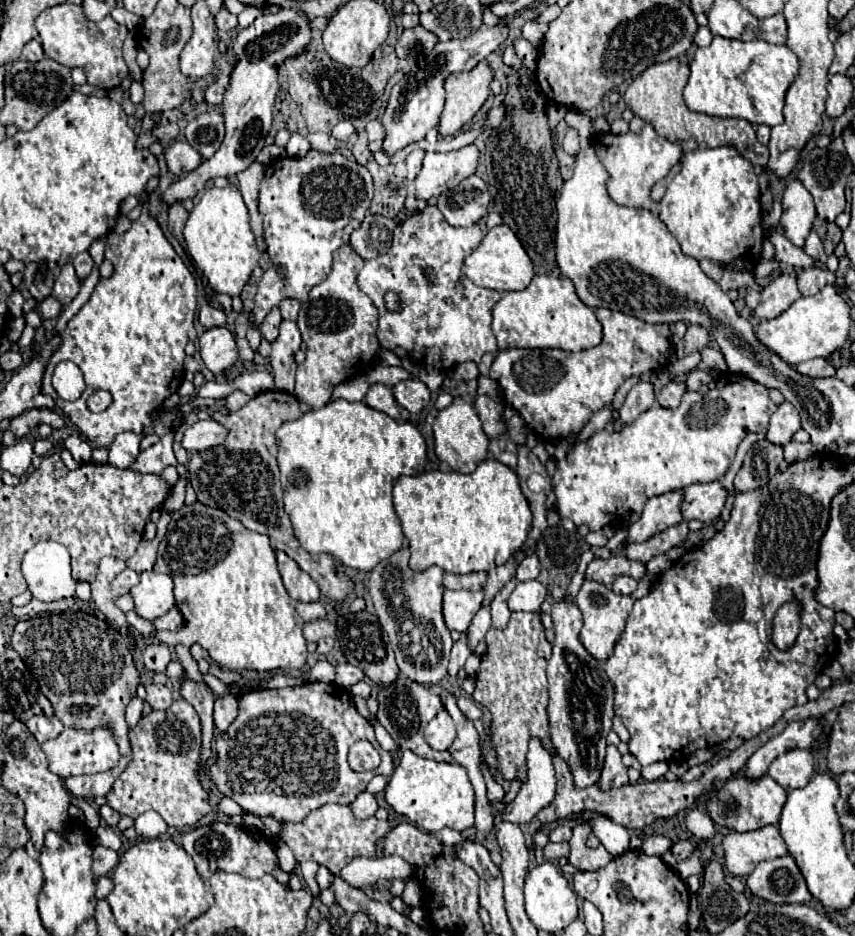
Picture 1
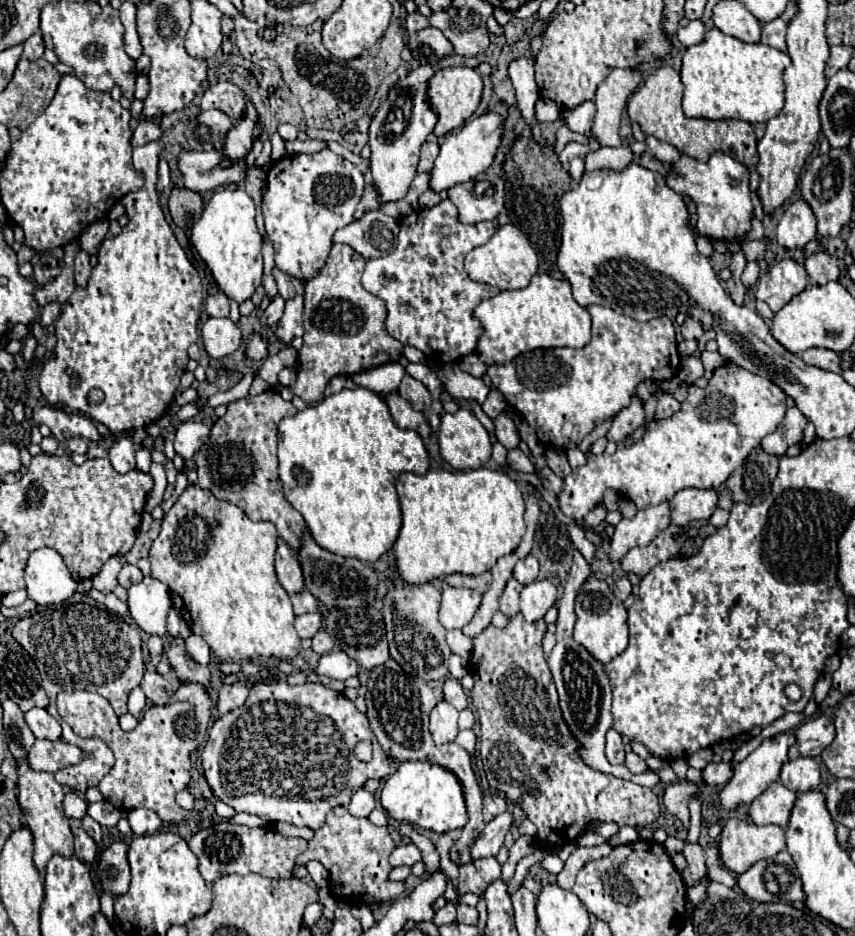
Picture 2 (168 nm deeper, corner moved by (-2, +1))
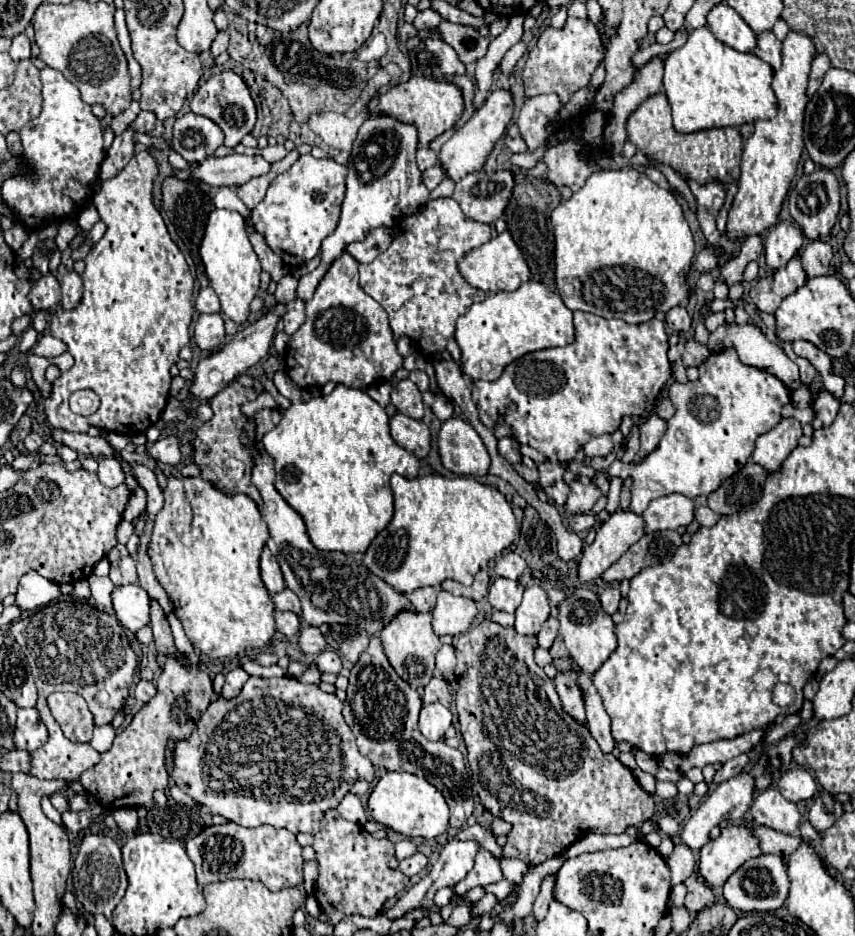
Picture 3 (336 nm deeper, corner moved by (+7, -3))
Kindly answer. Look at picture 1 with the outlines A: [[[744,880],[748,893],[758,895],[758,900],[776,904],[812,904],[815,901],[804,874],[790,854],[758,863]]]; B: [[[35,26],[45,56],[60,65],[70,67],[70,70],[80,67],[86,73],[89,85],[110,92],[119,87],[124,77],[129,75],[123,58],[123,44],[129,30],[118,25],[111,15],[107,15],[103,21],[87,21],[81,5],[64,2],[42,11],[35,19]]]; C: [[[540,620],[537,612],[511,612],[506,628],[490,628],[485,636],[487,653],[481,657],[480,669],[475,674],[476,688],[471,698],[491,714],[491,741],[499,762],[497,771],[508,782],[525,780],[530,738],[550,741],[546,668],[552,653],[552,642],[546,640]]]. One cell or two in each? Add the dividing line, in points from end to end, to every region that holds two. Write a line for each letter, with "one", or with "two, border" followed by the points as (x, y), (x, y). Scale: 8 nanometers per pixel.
A: one
B: one
C: one

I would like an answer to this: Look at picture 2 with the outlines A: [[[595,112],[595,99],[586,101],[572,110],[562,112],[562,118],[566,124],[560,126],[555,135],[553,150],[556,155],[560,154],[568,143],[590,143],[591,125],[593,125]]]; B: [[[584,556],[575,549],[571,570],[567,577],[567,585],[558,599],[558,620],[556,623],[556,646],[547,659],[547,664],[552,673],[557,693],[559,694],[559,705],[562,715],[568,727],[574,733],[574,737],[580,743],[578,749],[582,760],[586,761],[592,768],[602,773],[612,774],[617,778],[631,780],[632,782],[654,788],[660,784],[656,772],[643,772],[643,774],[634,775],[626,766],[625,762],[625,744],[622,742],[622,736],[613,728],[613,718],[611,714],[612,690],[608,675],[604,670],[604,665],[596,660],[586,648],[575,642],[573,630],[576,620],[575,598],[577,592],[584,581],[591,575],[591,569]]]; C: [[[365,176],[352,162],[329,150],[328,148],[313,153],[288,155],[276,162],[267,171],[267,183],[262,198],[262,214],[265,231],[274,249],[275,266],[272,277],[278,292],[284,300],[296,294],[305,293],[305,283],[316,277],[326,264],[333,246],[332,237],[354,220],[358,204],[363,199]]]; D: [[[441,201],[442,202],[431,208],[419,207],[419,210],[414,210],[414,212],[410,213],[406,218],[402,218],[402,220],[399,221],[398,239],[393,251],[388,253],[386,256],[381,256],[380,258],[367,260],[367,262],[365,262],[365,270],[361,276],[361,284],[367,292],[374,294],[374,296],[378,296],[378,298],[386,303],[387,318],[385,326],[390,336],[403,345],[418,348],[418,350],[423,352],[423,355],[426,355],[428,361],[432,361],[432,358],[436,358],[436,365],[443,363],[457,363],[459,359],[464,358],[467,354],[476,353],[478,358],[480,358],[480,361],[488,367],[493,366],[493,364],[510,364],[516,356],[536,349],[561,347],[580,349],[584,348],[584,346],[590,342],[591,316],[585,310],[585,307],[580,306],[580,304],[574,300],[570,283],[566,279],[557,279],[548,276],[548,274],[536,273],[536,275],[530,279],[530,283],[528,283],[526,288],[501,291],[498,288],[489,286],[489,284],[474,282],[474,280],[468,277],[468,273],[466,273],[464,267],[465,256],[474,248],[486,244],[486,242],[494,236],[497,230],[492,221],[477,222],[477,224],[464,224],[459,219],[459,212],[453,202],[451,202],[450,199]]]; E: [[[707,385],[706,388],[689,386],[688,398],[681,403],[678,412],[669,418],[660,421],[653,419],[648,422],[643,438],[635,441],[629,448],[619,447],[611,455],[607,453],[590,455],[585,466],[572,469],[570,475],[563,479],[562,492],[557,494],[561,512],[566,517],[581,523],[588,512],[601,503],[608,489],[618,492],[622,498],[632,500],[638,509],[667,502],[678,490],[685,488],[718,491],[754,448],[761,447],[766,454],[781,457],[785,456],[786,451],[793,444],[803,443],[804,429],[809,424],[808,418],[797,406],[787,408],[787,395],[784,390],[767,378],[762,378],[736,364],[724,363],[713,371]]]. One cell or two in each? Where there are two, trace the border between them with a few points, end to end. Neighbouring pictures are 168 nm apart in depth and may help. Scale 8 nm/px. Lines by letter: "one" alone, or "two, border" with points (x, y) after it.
A: two, border (566, 123), (571, 129), (583, 132), (590, 137)
B: two, border (612, 727), (604, 736), (605, 757), (612, 764), (622, 765)
C: two, border (275, 264), (278, 268), (305, 282)
D: two, border (500, 291), (492, 296), (485, 297), (472, 311), (473, 316), (481, 326), (475, 352)
E: two, border (787, 408), (779, 424), (760, 441), (761, 446)

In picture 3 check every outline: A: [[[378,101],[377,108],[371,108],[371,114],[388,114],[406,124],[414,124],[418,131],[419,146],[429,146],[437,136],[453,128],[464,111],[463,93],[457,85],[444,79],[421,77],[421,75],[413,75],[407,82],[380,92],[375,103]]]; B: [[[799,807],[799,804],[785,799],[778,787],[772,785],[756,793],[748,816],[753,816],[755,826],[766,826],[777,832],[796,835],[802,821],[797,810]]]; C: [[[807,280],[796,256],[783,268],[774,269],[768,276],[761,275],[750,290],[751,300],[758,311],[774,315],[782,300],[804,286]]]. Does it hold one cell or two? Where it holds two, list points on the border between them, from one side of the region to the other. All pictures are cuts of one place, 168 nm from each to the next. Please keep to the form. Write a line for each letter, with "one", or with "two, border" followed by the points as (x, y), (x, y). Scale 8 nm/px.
A: one
B: one
C: one

